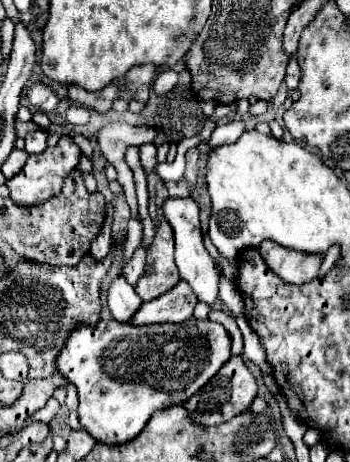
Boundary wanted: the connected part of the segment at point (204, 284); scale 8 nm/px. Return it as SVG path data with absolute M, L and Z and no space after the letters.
M168 197L164 201L164 217L168 219L172 231L174 231L174 243L176 243L176 267L180 271L180 277L192 287L194 295L212 305L218 299L218 269L216 269L216 259L208 255L202 243L202 227L200 227L200 209L192 197L186 199L174 199Z

